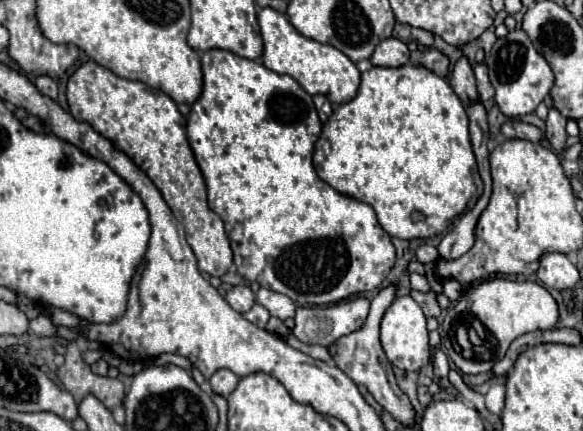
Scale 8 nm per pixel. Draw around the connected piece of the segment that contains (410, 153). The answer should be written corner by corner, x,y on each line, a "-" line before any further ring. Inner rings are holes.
411,63
403,65
403,67
371,67
367,71
361,73
361,85
359,85
359,91
357,95
347,101
347,103
341,103
335,107
331,119
323,125
323,131
315,143
315,153
313,153
313,165
315,165
315,171
317,175
329,183
335,191
339,191
341,195
347,195
347,197
353,197
361,203
369,203
375,213
377,213
377,219
379,219
379,225
391,235
391,237
399,237
399,239
427,239
427,237
435,237
439,233
443,233
451,221
465,213
467,209
471,209
477,201
477,197
483,193
483,181
477,173
477,163
475,163
475,155
473,155
473,149
471,149
471,139
469,139
469,119
467,119
467,113
465,113
465,107
463,103
459,101
459,97
453,93
453,89
449,87
449,83
441,77
437,77
433,71
425,69
425,67
415,67

